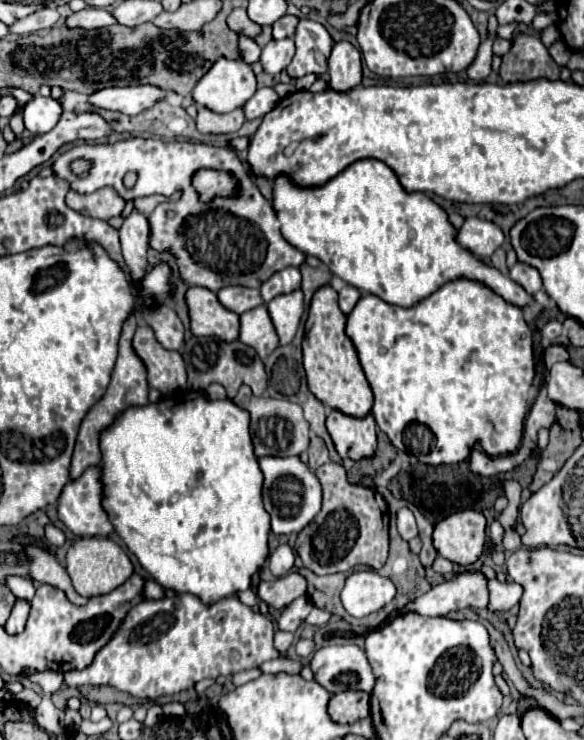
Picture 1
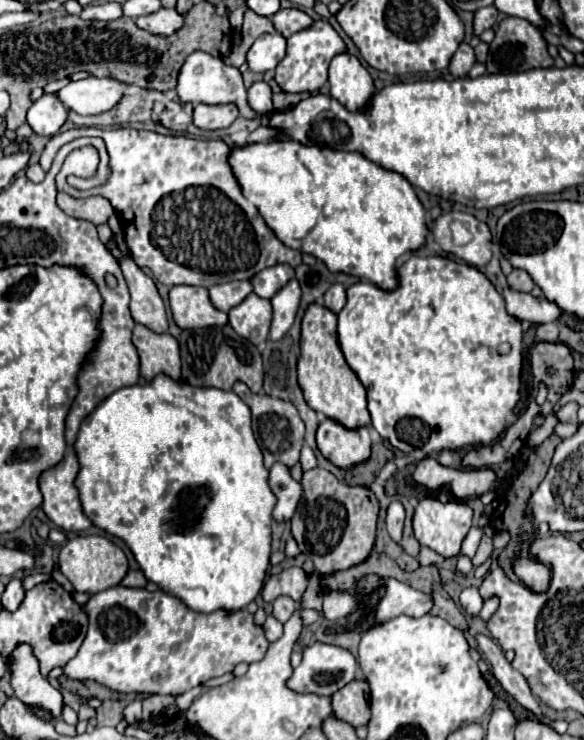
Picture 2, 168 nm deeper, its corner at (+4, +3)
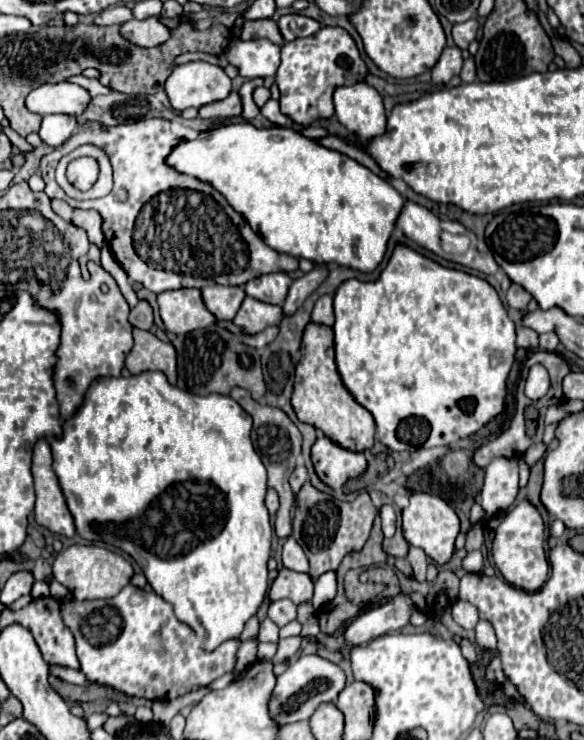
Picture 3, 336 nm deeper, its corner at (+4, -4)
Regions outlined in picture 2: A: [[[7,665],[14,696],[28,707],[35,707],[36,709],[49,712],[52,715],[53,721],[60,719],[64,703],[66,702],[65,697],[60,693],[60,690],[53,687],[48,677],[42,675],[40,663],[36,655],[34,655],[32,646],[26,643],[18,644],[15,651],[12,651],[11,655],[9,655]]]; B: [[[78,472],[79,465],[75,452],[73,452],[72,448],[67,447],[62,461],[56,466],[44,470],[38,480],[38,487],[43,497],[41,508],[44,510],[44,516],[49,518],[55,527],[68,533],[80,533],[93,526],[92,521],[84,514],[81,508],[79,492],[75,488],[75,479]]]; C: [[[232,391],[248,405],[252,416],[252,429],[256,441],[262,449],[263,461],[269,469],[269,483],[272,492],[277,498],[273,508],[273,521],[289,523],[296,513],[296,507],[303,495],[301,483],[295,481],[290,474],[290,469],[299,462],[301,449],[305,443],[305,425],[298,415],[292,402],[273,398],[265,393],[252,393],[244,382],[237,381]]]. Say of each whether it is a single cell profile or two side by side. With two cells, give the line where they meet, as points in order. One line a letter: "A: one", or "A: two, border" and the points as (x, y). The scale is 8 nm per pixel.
A: one
B: one
C: two, border (268, 468), (279, 461), (289, 469)

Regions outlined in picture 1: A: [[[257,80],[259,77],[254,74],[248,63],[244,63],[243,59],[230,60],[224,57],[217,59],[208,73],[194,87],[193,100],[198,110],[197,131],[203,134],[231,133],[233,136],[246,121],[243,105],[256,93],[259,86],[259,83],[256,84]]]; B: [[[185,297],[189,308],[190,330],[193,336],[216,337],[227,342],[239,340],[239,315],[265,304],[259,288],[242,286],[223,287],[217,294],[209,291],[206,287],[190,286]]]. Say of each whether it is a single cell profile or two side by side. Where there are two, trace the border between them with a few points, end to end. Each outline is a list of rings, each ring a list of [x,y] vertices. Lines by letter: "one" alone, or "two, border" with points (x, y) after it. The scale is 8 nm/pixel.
A: two, border (197, 106), (205, 106), (220, 113), (228, 112), (238, 107), (242, 108)
B: two, border (217, 294), (217, 298), (238, 315)

